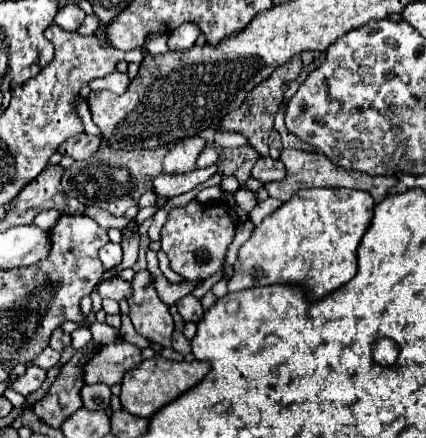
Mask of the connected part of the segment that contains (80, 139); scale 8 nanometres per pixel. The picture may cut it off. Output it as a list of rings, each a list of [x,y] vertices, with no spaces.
[[[81,133],[81,135],[75,135],[67,141],[63,141],[57,147],[57,153],[65,155],[65,157],[73,157],[73,159],[89,159],[97,151],[97,147],[99,147],[99,137]]]

